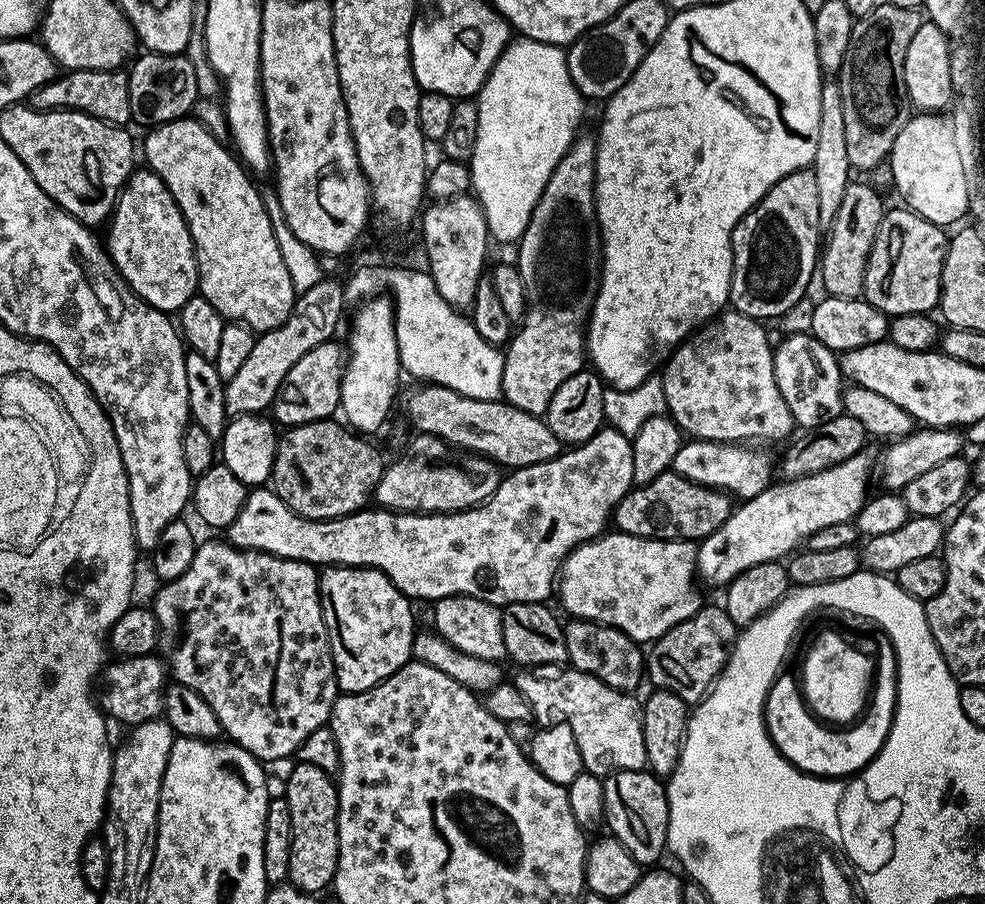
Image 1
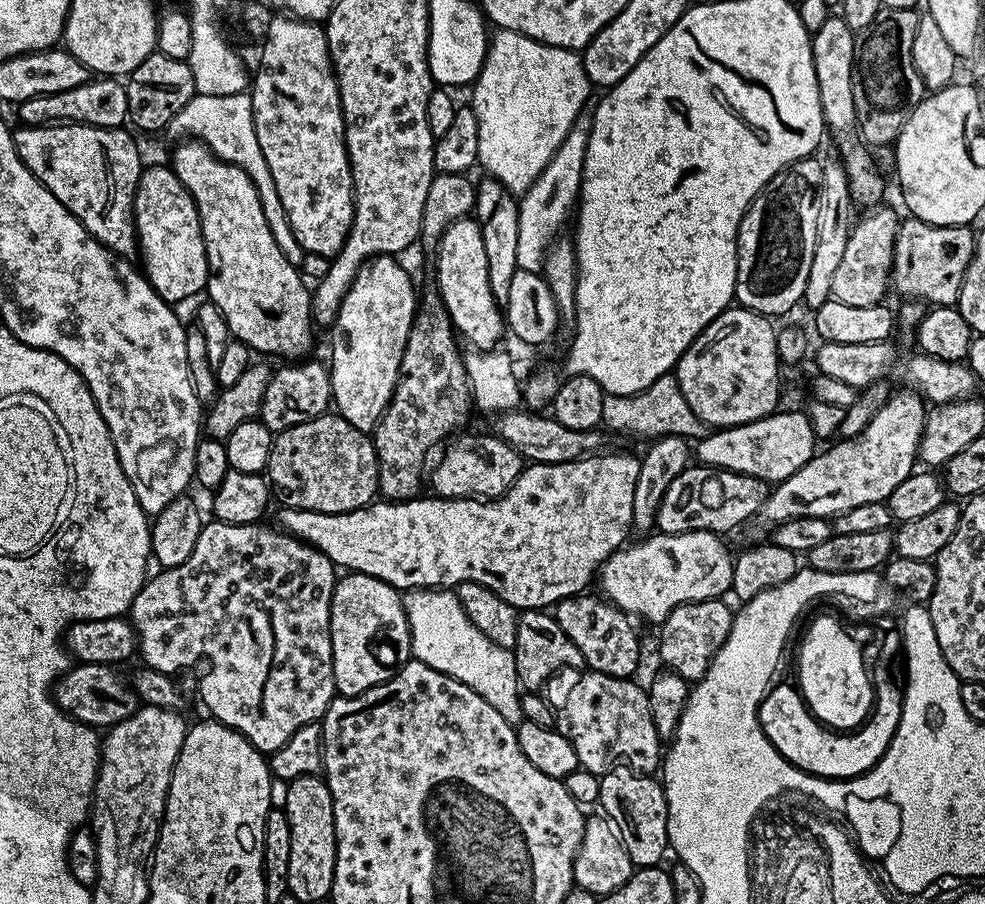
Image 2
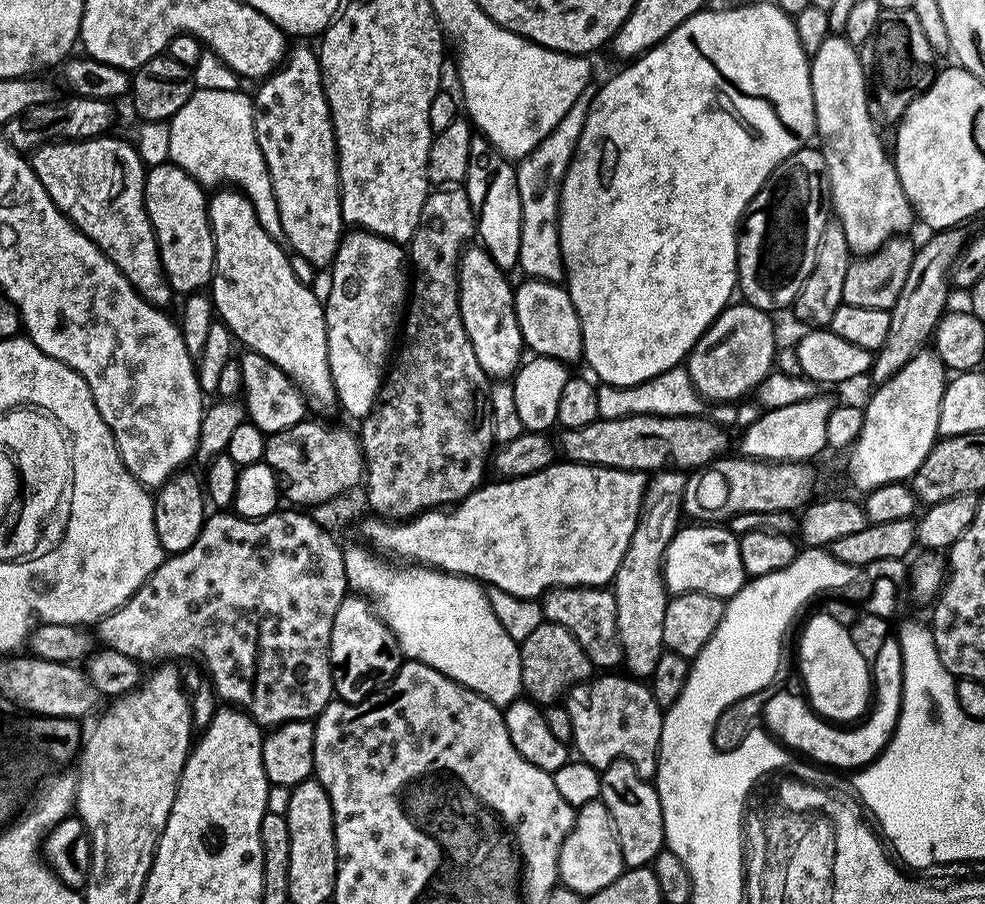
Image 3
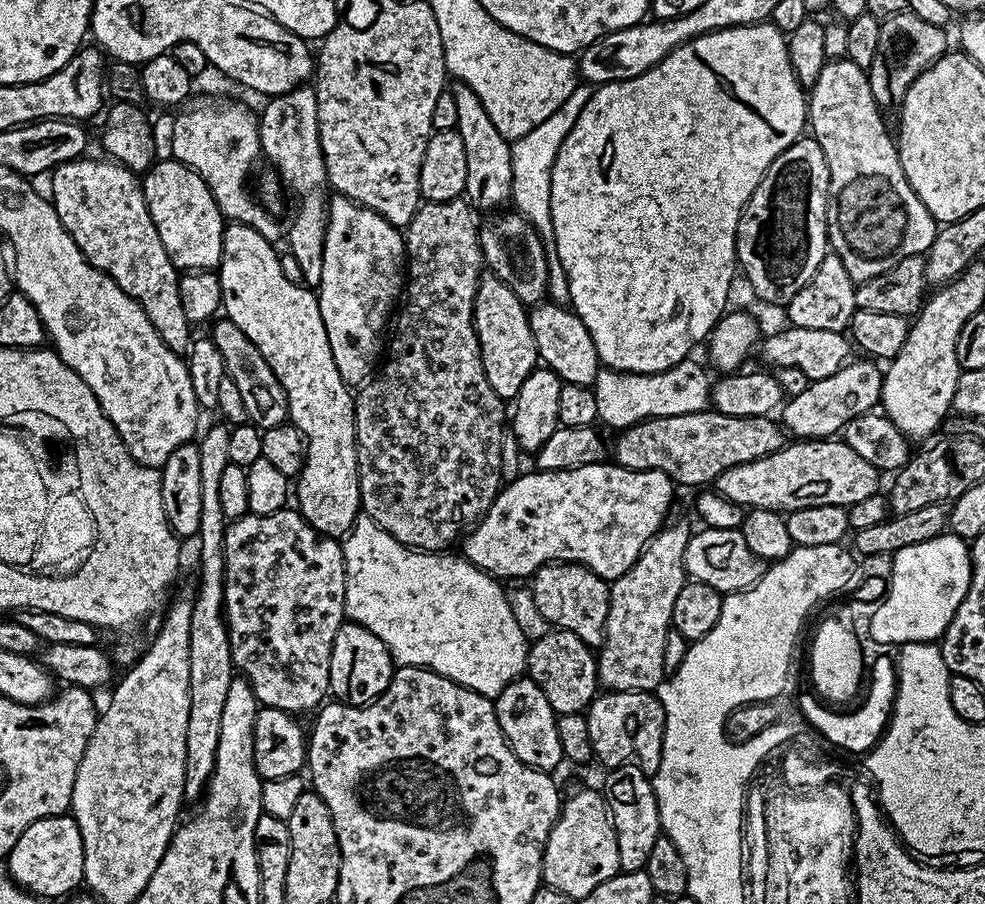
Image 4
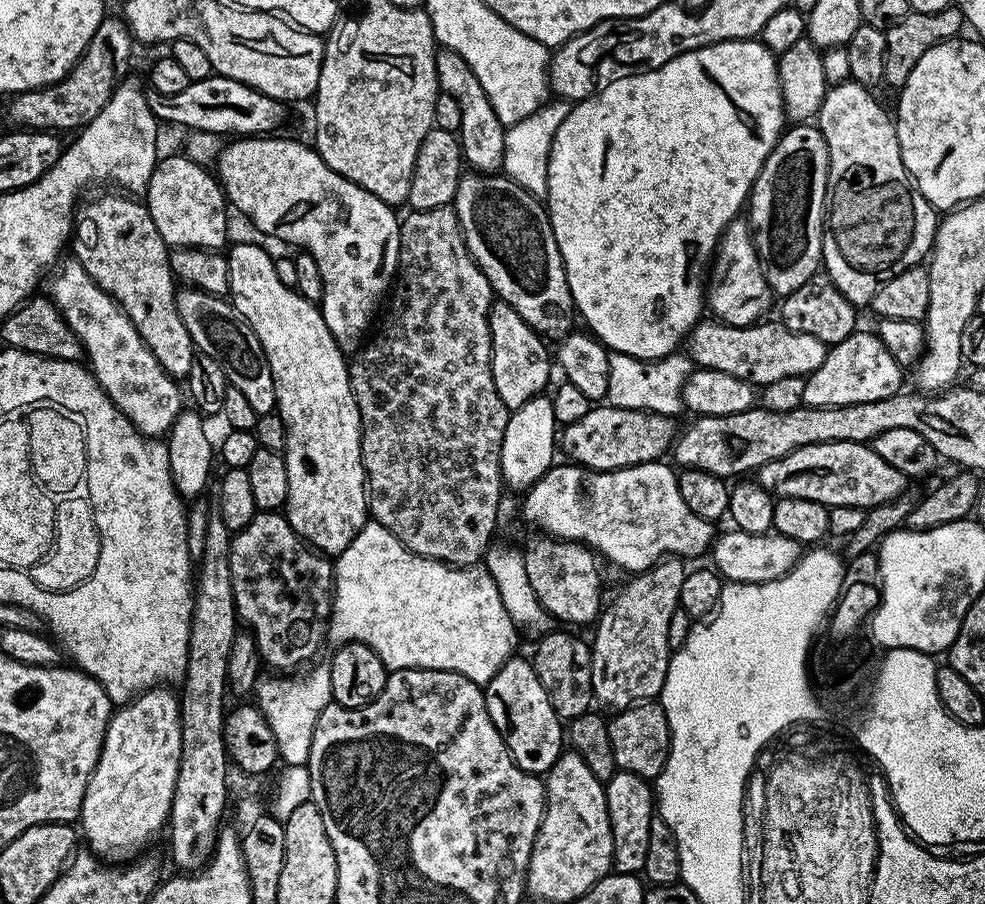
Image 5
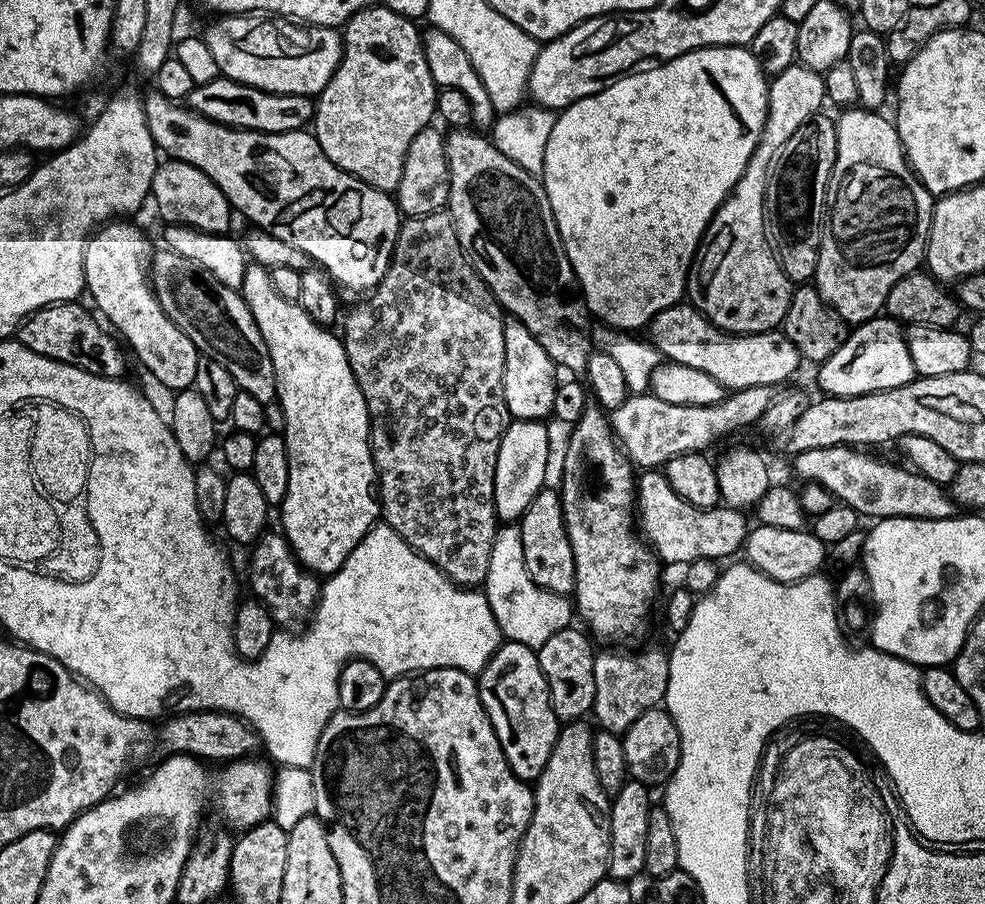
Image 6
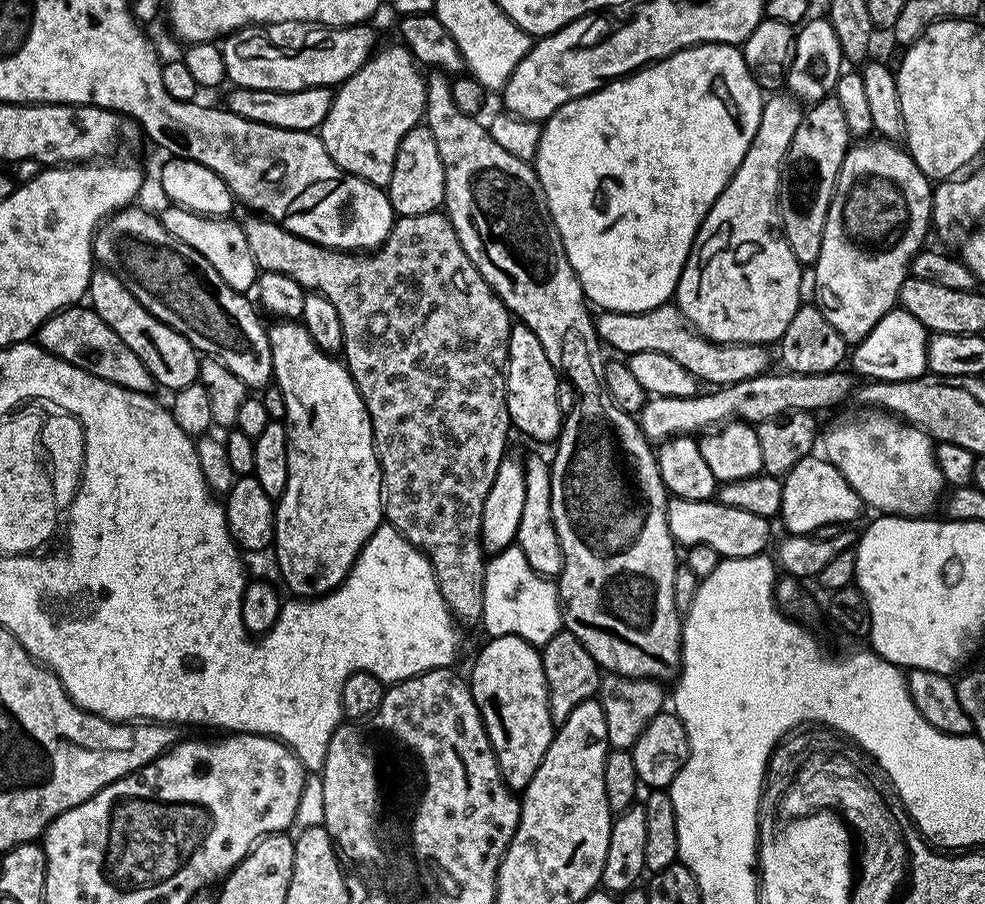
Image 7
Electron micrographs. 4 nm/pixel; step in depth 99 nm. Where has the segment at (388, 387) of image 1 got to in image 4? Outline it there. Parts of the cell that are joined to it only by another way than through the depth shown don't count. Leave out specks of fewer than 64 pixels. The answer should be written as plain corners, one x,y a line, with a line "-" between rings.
333,195
328,202
328,225
324,239
324,279
318,288
318,299
322,322
326,326
326,338
330,338
330,354
334,354
334,366
338,366
338,374
342,374
349,386
363,385
377,371
378,361
382,356
382,345
386,340
384,327
387,324
389,327
390,317
401,299
405,284
406,253
401,229
386,222
382,214
362,208
345,196

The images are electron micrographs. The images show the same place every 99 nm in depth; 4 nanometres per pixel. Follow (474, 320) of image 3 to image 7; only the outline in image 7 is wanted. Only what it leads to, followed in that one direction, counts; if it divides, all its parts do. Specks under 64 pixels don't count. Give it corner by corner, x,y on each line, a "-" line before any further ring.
513,323
508,339
508,363
506,365
506,395
508,418
513,429
532,440
555,441
562,427
562,413
558,406
558,386
561,377
556,367
546,358
542,342
538,342
534,330
525,324

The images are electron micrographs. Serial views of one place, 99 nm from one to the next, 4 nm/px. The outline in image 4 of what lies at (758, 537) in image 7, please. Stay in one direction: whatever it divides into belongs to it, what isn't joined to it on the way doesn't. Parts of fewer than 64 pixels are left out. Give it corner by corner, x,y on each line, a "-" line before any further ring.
615,462
587,464
557,472
531,471
503,485
490,510
462,540
463,559
501,581
520,582
523,576
531,578
543,564
563,562
584,564
591,572
611,582
634,566
649,540
669,519
674,481
665,472
649,468
639,468
635,472

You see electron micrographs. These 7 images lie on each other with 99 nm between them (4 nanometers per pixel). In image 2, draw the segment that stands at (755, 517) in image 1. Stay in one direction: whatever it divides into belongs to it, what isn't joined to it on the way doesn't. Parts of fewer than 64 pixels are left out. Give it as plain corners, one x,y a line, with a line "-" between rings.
907,390
908,392
893,391
888,401
870,418
870,426
862,430
862,434
851,438
840,438
833,448
817,451
806,466
802,466
790,478
780,481
769,491
766,502
762,509
762,516
769,520
769,525
785,524
787,520
798,518
835,518
846,510
854,510
854,506
866,506
866,502
887,501
894,489
906,482
918,464
918,453
920,451
920,439
924,429
924,417
926,415
926,401
919,392

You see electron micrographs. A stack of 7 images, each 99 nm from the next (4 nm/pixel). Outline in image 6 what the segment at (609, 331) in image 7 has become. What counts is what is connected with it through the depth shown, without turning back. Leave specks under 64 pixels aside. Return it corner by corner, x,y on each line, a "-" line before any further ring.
688,302
671,304
666,310
653,316
646,325
647,332
647,342
661,352
665,361
682,366
694,366
694,370
703,370
706,374
710,374
710,378
714,378
714,382
718,382
723,388
733,392
750,386
779,386
783,380
790,379
795,374
796,367
802,364
800,352
794,346
794,342
790,342
790,338
784,336
783,331
746,332
743,334
724,332
709,322
699,310
693,308

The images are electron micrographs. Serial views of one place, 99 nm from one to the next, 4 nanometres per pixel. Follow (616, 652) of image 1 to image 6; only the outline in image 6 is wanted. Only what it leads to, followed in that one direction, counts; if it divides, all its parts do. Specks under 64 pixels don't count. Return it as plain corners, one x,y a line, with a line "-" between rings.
551,486
541,488
534,502
530,502
530,506
520,517
518,527
522,538
522,558
526,562
526,574
530,574
532,581
542,586
542,590
568,596
576,587
576,567
574,550
566,534
559,491

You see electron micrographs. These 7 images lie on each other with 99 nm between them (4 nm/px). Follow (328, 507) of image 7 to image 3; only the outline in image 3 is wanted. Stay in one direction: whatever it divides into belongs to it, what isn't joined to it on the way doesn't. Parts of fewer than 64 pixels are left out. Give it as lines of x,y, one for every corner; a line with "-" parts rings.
225,187
223,190
216,190
211,193
208,202
208,221
212,227
212,237
214,238
214,258
216,265
212,271
212,283
210,285
210,299
215,315
228,327
229,332
237,341
240,340
245,345
245,349
262,354
262,358
266,358
270,362
274,362
274,366
278,366
278,370
285,372
297,386
300,387
300,393
304,396
304,403
309,409
312,408
313,413
324,414
320,412
337,411
336,391
334,390
334,382
330,374
330,362
328,361
328,331
326,330
326,318
324,317
324,304
311,291
309,285
298,282
298,278
294,278
294,270
290,270
290,262
288,261
289,253
285,251
281,245
274,242
274,238
270,238
270,234
266,234
266,230
262,230
262,226
258,222
258,218
254,214
254,206
250,203
242,193
234,188

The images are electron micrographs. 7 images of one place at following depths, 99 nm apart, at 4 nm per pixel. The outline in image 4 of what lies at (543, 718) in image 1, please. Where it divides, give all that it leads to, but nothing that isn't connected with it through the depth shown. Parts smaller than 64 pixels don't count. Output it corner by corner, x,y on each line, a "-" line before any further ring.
601,691
586,709
592,754
611,770
623,764
637,764
649,778
662,762
664,708
650,692

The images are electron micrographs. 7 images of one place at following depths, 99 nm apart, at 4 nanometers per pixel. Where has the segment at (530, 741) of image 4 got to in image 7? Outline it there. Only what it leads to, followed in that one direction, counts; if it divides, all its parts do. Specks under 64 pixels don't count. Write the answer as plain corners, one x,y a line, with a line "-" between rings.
494,636
476,656
470,675
472,697
484,720
504,783
523,790
534,778
554,735
544,658
537,645
517,636

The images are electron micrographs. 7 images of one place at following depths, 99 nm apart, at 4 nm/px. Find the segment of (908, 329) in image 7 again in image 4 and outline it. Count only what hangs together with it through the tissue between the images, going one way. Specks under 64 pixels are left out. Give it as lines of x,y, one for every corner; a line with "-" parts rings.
868,358
859,359
844,364
834,374
830,374
830,378
811,381
802,394
791,397
783,405
782,424
791,435
792,432
796,435
793,437
800,440
835,437
845,424
858,418
863,412
873,411
880,404
880,391
884,381
881,365

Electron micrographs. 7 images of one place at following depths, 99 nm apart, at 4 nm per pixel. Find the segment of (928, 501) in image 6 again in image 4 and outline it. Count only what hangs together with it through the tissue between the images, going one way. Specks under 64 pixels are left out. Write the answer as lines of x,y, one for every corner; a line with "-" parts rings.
821,438
788,442
777,452
771,452
762,458
754,458
754,462
742,462
738,466
730,466
730,470
722,470
722,474
714,481
714,488
726,498
730,498
730,502
741,504
745,510
761,508
787,514
802,506
842,506
847,508
849,504
862,502
862,498
877,495
876,476
878,476
878,469
870,462
866,462
866,458
860,457
855,450
850,450
850,446
845,444
843,439

